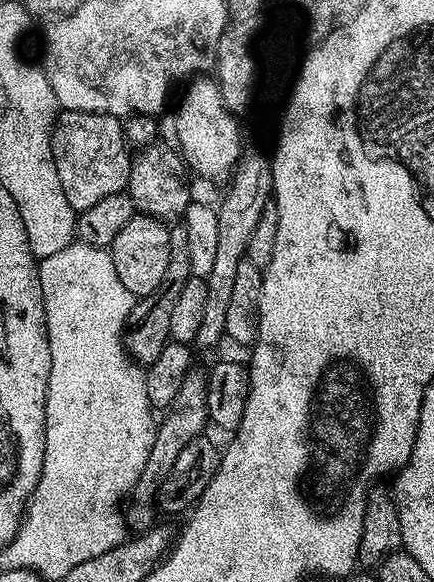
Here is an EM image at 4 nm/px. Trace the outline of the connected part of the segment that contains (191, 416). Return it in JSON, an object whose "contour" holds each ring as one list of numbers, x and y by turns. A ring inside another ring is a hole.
{"contour":[[191,370,184,378,184,386,180,386,176,398,172,398,172,402,157,421,152,450,148,450,148,462,144,462,144,470,140,470,140,478,134,483,132,495,124,508,126,527,131,533,146,532,149,528,155,527,156,497,164,478,168,478,168,470,172,470,176,457,184,451,184,446,188,446,188,442,207,431,210,415,206,397,206,378,205,371]]}

